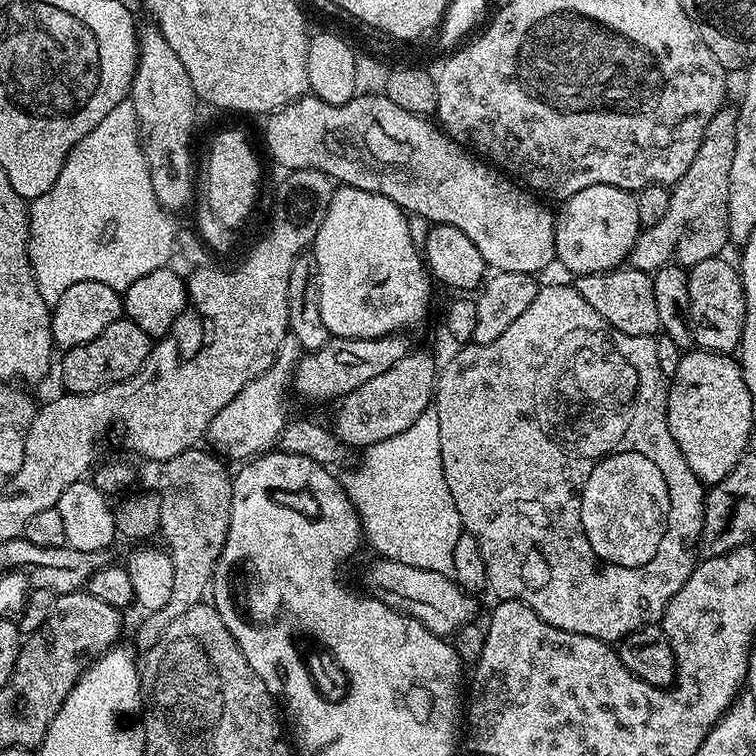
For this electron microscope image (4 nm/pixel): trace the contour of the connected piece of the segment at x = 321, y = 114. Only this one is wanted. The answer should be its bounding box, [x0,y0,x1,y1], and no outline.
[264,94,556,274]

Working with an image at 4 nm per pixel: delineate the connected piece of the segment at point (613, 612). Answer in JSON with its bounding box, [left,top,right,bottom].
[434,284,706,642]

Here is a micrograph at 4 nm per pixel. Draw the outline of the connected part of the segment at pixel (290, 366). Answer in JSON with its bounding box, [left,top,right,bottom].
[205,331,304,460]

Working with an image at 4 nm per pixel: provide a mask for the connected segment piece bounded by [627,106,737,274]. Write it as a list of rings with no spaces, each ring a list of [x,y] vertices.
[[[725,106],[708,120],[706,134],[702,134],[702,146],[698,146],[698,154],[694,154],[694,162],[690,162],[690,170],[682,174],[677,184],[671,185],[672,197],[666,215],[655,226],[643,229],[634,242],[627,263],[633,268],[654,274],[667,264],[679,264],[687,270],[698,262],[706,262],[706,258],[714,258],[723,253],[728,243],[728,195],[730,194],[730,165],[734,158],[734,138],[736,137],[737,109]]]

